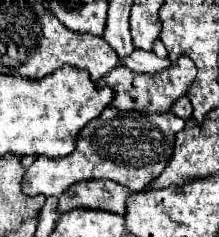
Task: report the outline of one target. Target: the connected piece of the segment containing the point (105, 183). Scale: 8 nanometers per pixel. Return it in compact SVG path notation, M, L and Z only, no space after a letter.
M111 180L77 182L59 196L59 214L73 208L99 208L113 214L125 214L125 200L129 194L131 190Z

